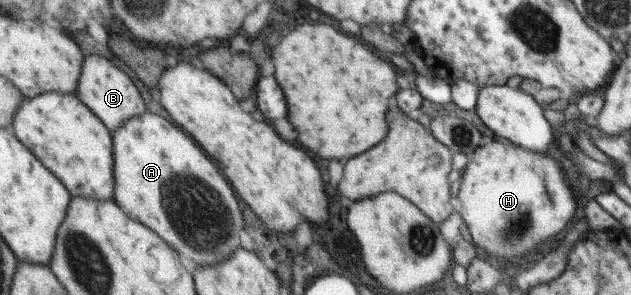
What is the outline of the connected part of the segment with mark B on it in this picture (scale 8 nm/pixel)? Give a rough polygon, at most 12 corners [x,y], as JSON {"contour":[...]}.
{"contour":[[84,59],[76,96],[110,133],[145,113],[133,81]]}

